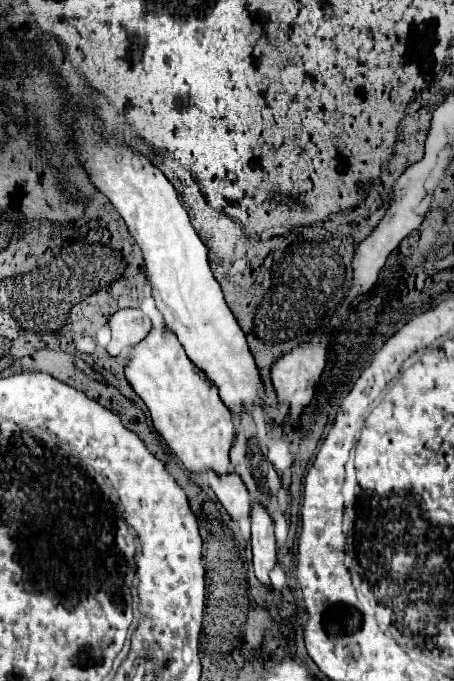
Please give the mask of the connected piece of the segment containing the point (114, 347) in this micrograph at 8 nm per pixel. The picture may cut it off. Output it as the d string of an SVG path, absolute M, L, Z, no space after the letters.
M124 308L108 318L108 326L112 332L112 340L108 342L106 350L110 356L120 356L124 348L134 346L148 334L148 330L152 328L152 322L140 310Z

